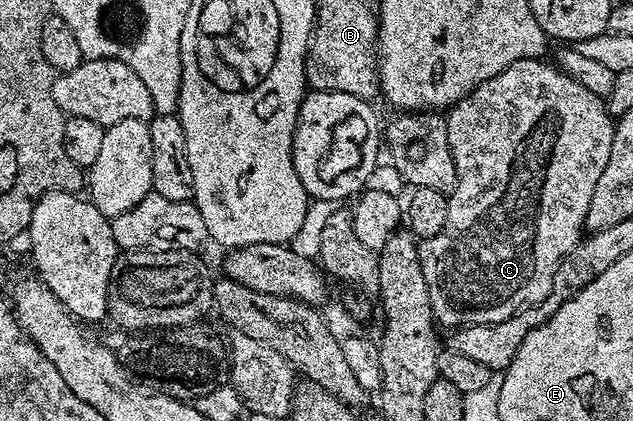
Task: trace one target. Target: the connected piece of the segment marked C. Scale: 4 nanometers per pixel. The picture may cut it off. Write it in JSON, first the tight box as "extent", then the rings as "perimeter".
{"extent":[440,58,616,326],"perimeter":[[[540,58],[519,60],[510,65],[505,72],[498,73],[490,83],[472,89],[470,95],[461,99],[447,113],[449,116],[446,116],[450,154],[456,167],[456,186],[448,196],[446,232],[452,234],[452,240],[456,240],[456,244],[452,244],[452,252],[448,251],[448,256],[442,256],[444,268],[440,268],[440,272],[448,272],[448,276],[464,276],[464,320],[493,320],[496,326],[504,326],[511,316],[516,316],[553,295],[555,274],[560,264],[565,263],[567,256],[582,239],[584,224],[589,223],[588,211],[594,198],[594,190],[598,186],[598,178],[602,178],[610,162],[610,150],[616,137],[616,124],[605,97],[591,93],[574,77],[567,76],[558,67],[551,63],[543,64],[544,62]]]}

